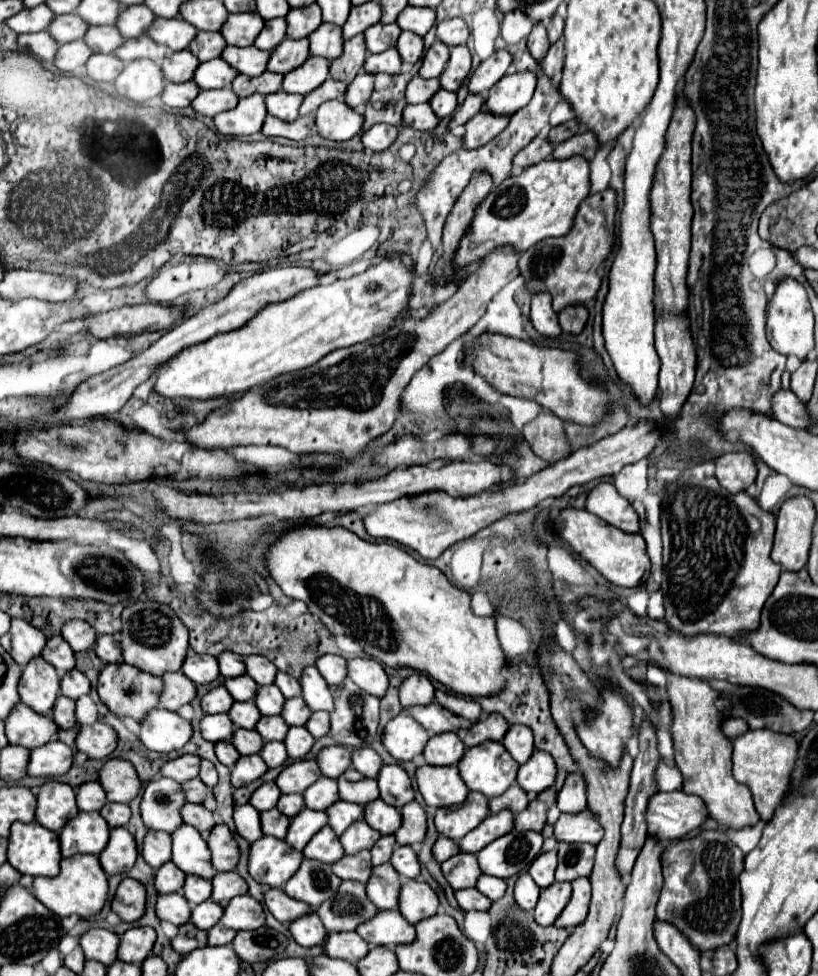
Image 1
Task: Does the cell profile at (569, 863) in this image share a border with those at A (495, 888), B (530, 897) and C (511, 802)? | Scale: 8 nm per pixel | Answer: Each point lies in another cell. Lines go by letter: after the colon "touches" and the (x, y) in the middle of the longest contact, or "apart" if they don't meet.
A: apart
B: apart
C: apart

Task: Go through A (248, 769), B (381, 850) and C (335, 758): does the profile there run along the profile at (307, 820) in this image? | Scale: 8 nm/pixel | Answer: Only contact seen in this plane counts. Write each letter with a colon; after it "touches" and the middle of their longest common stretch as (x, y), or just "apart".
A: apart
B: apart
C: apart

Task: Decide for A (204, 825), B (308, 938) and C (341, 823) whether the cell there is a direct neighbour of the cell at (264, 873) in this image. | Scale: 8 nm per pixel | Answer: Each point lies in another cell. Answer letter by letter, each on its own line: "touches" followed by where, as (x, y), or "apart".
A: apart
B: apart
C: apart

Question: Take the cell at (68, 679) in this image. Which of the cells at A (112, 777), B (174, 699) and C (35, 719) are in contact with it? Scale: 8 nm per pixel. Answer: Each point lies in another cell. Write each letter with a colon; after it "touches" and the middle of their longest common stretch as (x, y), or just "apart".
A: apart
B: apart
C: apart

